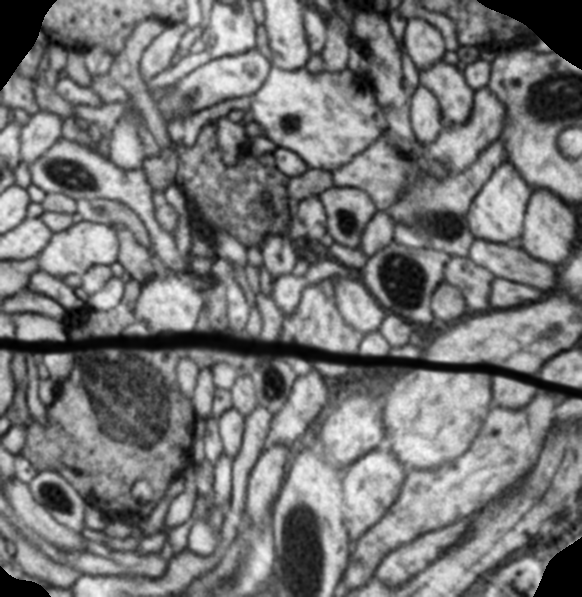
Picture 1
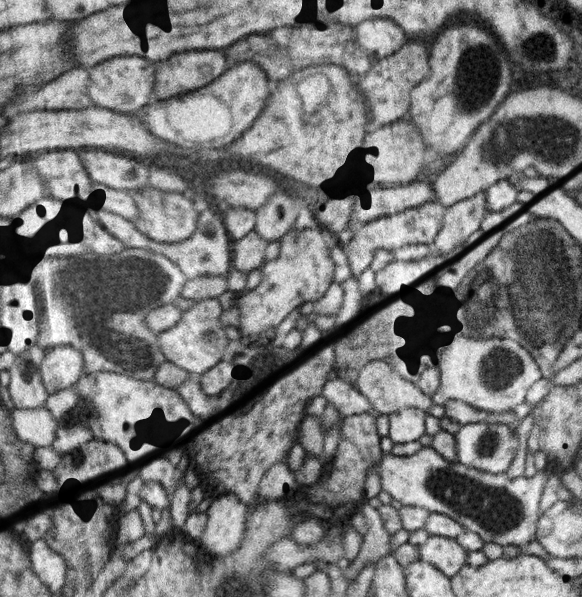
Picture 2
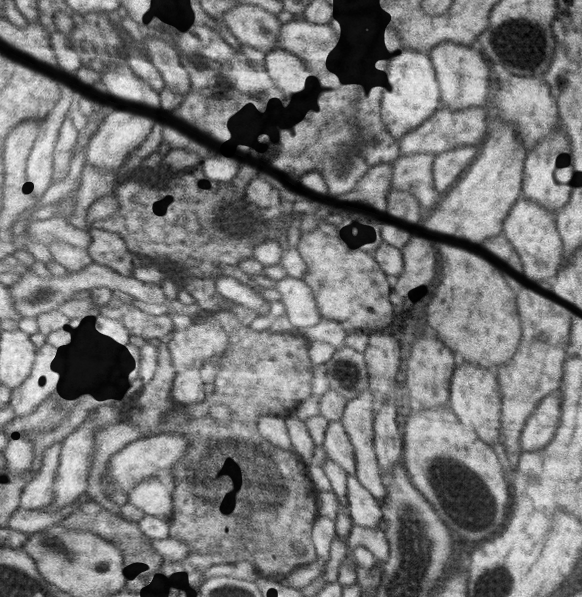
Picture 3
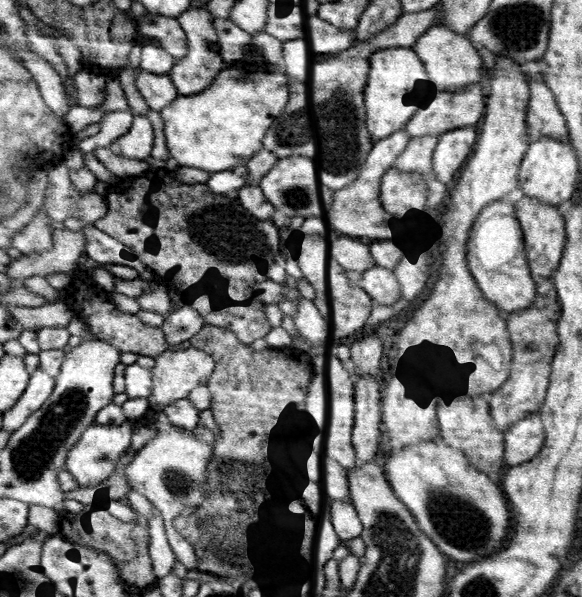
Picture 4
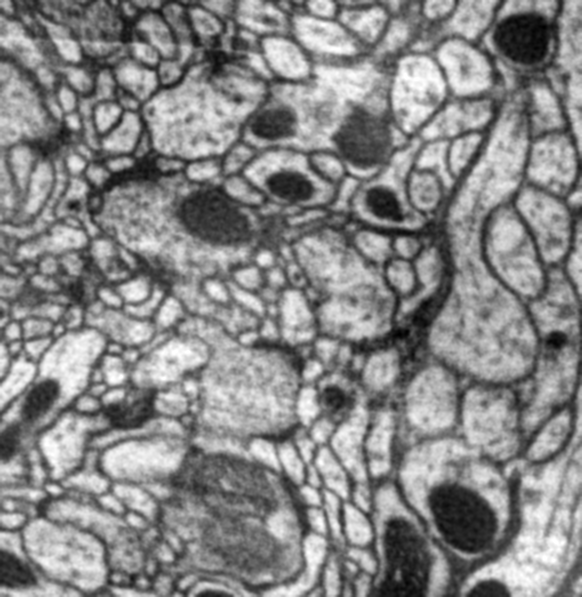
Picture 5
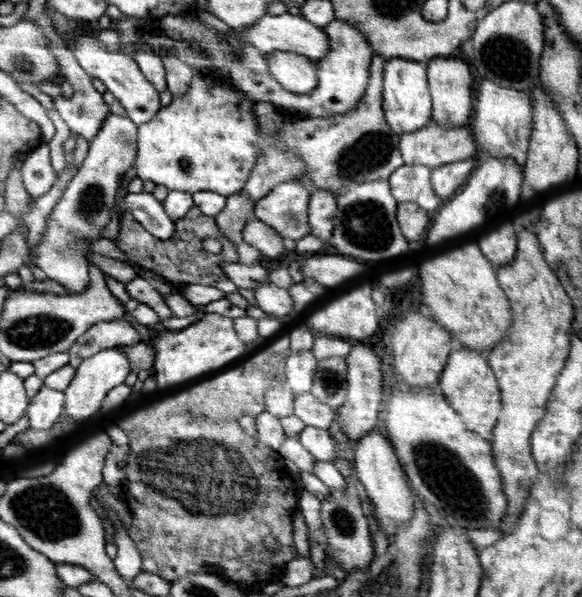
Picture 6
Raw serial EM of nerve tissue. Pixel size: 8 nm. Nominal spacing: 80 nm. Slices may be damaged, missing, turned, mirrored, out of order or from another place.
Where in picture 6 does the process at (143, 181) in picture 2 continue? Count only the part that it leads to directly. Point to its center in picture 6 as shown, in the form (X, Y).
(444, 181)

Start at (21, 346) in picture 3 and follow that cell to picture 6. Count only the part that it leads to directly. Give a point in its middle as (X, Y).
(13, 401)

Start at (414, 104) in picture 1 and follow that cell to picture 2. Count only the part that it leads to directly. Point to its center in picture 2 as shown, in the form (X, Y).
(61, 367)

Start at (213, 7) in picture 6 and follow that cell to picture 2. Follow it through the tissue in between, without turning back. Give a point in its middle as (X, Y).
(27, 388)

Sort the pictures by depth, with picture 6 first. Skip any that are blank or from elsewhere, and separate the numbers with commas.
6, 1, 3, 5, 4, 2

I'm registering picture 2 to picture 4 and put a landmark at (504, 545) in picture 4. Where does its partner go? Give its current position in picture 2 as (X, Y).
(482, 35)

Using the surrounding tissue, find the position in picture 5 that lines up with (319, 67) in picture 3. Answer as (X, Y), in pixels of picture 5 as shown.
(321, 59)

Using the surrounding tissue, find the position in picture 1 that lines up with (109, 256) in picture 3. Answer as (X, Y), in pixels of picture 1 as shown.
(154, 175)

